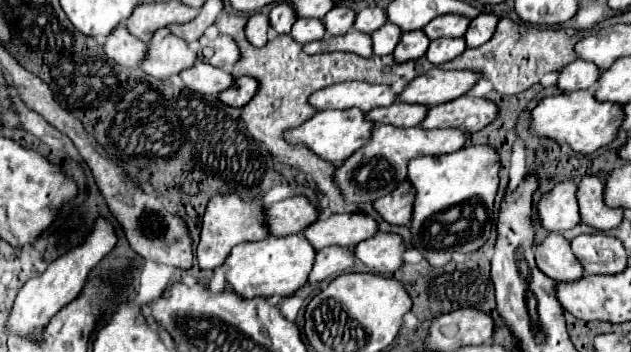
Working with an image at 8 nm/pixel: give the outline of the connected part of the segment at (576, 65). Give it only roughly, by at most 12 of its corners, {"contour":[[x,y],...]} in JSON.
{"contour":[[579,58],[561,70],[565,92],[593,88],[601,72]]}

